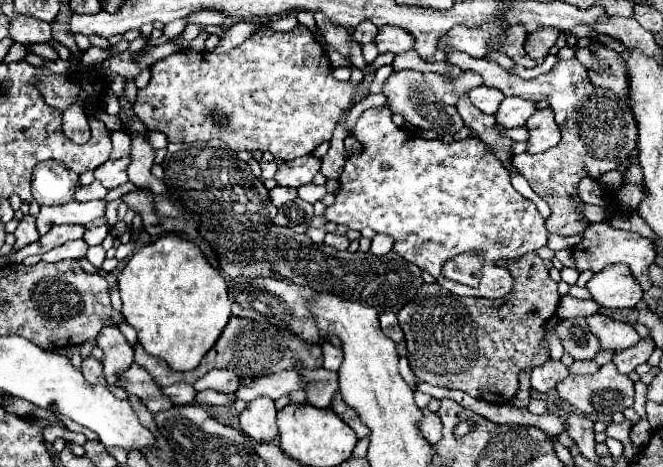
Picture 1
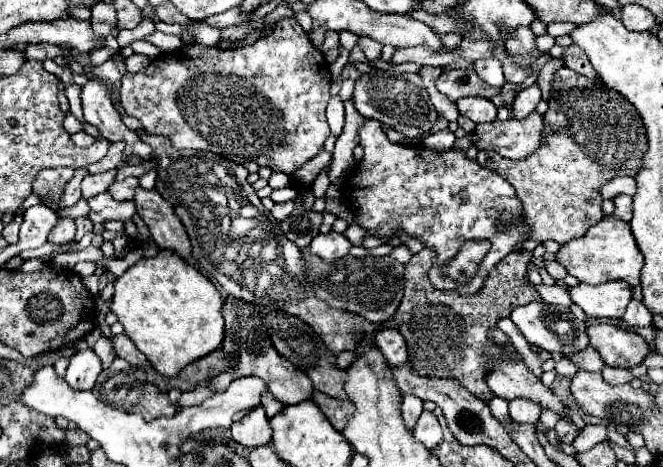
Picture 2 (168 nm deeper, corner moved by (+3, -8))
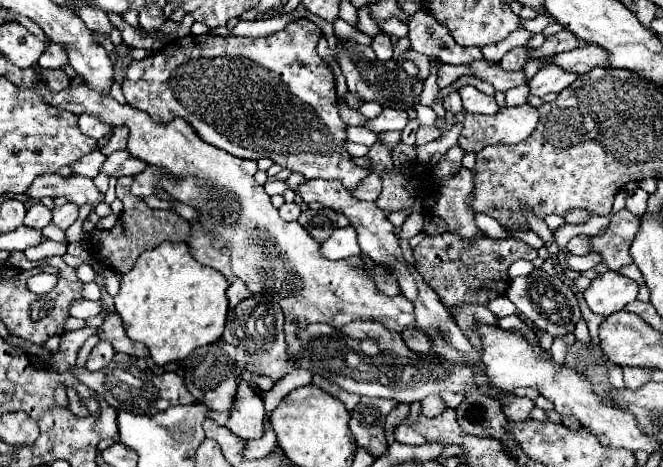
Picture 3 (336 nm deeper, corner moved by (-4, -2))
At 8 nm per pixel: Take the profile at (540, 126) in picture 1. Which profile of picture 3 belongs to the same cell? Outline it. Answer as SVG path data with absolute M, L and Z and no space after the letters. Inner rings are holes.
M530 105L502 107L496 115L464 113L464 127L458 137L458 145L464 153L478 153L486 145L496 143L520 143L538 125L538 111Z

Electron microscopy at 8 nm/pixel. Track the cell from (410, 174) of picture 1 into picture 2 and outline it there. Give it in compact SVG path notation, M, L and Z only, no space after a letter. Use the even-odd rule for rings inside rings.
M365 119L359 129L359 145L365 151L365 161L357 163L341 185L343 197L353 209L355 223L375 237L393 237L401 229L409 237L419 239L427 249L433 249L435 261L429 279L435 289L479 293L489 269L501 257L519 251L519 245L531 237L515 189L491 169L469 159L463 149L433 151L417 145L391 143L385 137L385 127L377 119ZM467 239L487 239L491 241L491 249L481 261L477 275L469 283L459 285L441 277L439 269L447 259L457 255Z

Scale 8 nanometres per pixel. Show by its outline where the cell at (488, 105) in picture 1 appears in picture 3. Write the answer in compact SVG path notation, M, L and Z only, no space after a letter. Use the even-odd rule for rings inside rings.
M464 85L458 89L460 97L462 97L462 105L464 111L468 113L482 113L482 115L496 115L498 113L498 103L494 101L494 97L478 91L472 85Z

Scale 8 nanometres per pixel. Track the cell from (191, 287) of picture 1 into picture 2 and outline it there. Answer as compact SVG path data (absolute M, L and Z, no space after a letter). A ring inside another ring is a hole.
M163 249L151 259L141 259L133 267L129 267L115 281L115 295L111 301L111 311L117 315L119 323L125 327L127 337L137 345L137 349L151 361L151 365L167 377L177 377L181 369L189 363L213 353L213 349L221 347L225 337L225 319L223 319L223 299L217 287L203 277L193 265L181 259L177 253Z

